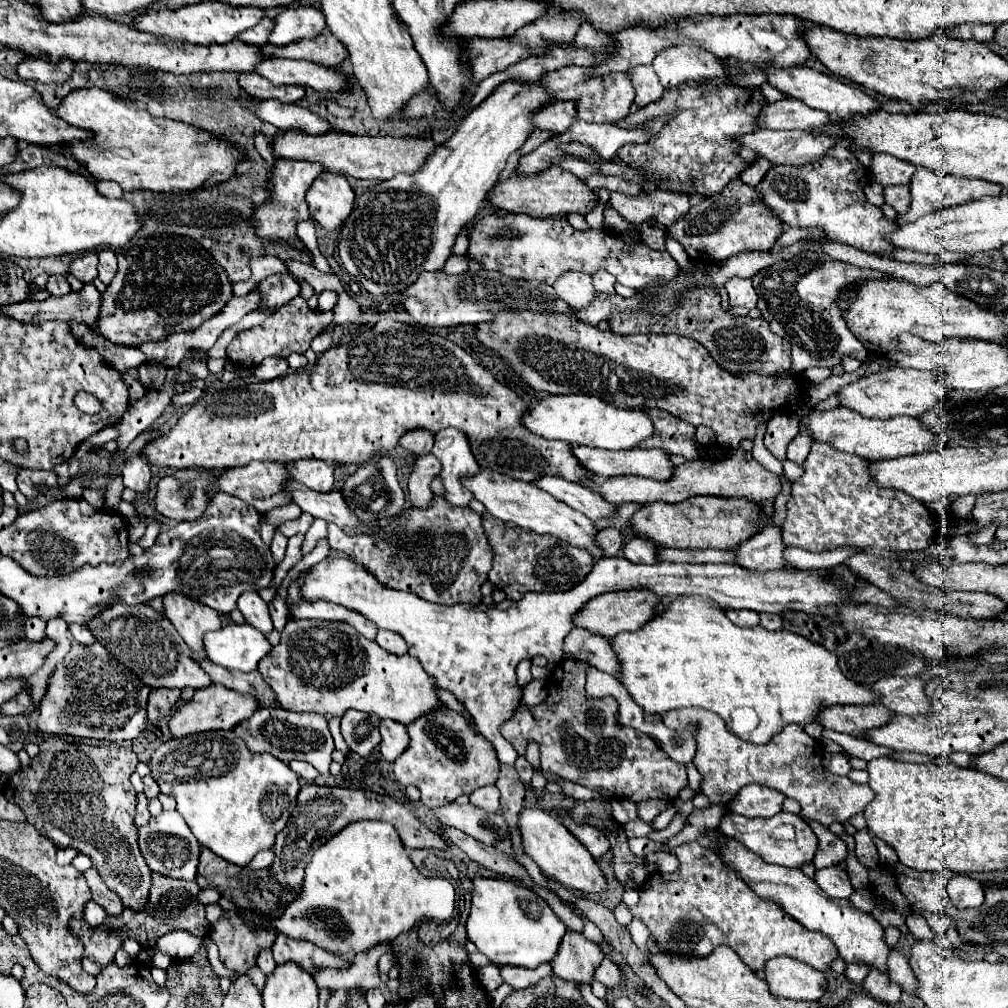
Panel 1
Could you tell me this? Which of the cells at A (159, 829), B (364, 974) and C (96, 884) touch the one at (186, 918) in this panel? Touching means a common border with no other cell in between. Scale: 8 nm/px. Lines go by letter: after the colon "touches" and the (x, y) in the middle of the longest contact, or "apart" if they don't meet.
A: touches (172, 877)
B: apart
C: touches (115, 915)

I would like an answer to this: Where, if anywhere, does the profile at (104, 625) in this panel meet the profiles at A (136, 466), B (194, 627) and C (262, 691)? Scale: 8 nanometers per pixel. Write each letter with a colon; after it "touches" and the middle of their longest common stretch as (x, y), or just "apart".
A: apart
B: touches (178, 633)
C: touches (205, 671)

